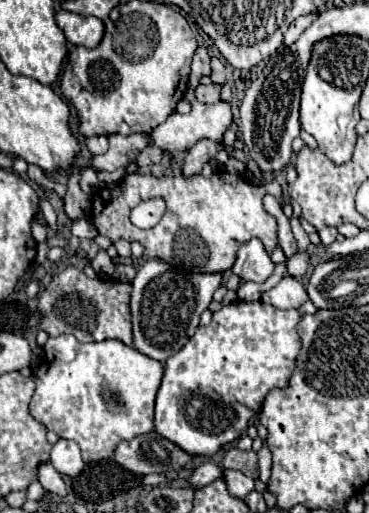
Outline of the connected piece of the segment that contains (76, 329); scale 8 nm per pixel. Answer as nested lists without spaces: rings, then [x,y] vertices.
[[[68,266],[60,272],[38,296],[40,330],[48,336],[72,334],[80,342],[102,342],[116,338],[124,344],[132,344],[132,322],[130,322],[130,284],[88,278],[78,266]]]

